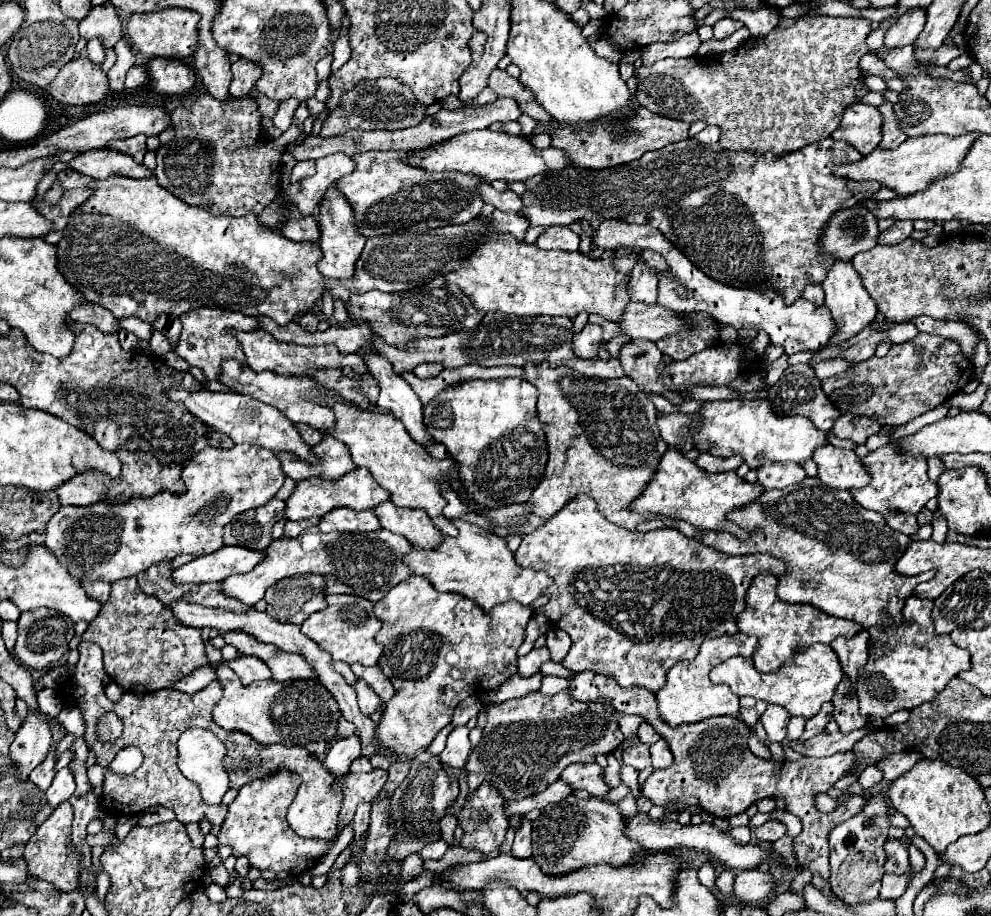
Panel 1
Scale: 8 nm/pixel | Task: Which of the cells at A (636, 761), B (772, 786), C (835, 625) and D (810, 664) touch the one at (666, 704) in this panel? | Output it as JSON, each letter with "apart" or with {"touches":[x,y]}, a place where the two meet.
{"A":"apart","B":{"touches":[687,723]},"C":{"touches":[755,638]},"D":{"touches":[726,683]}}

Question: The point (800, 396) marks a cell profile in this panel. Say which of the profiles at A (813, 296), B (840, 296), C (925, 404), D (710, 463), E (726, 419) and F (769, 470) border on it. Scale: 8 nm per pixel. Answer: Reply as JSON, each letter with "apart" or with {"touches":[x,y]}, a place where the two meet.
{"A":"apart","B":"apart","C":{"touches":[829,399]},"D":"apart","E":{"touches":[794,415]},"F":"apart"}

